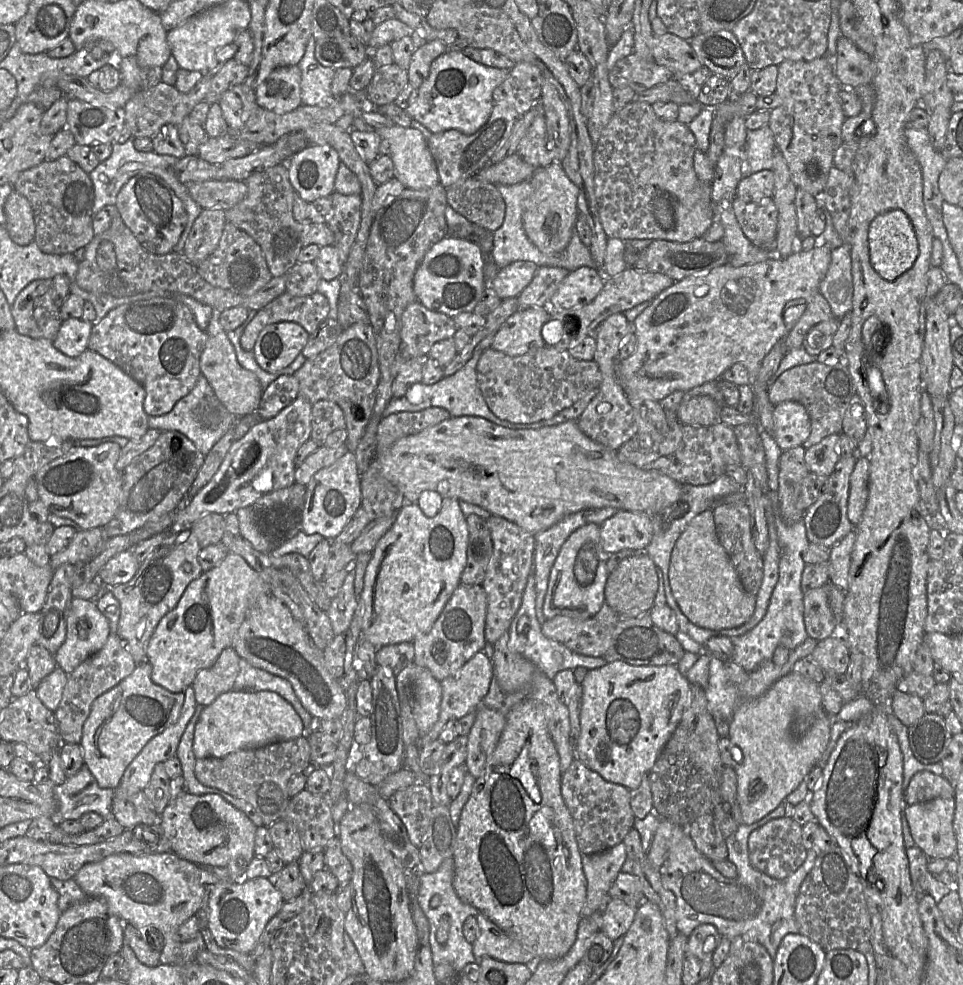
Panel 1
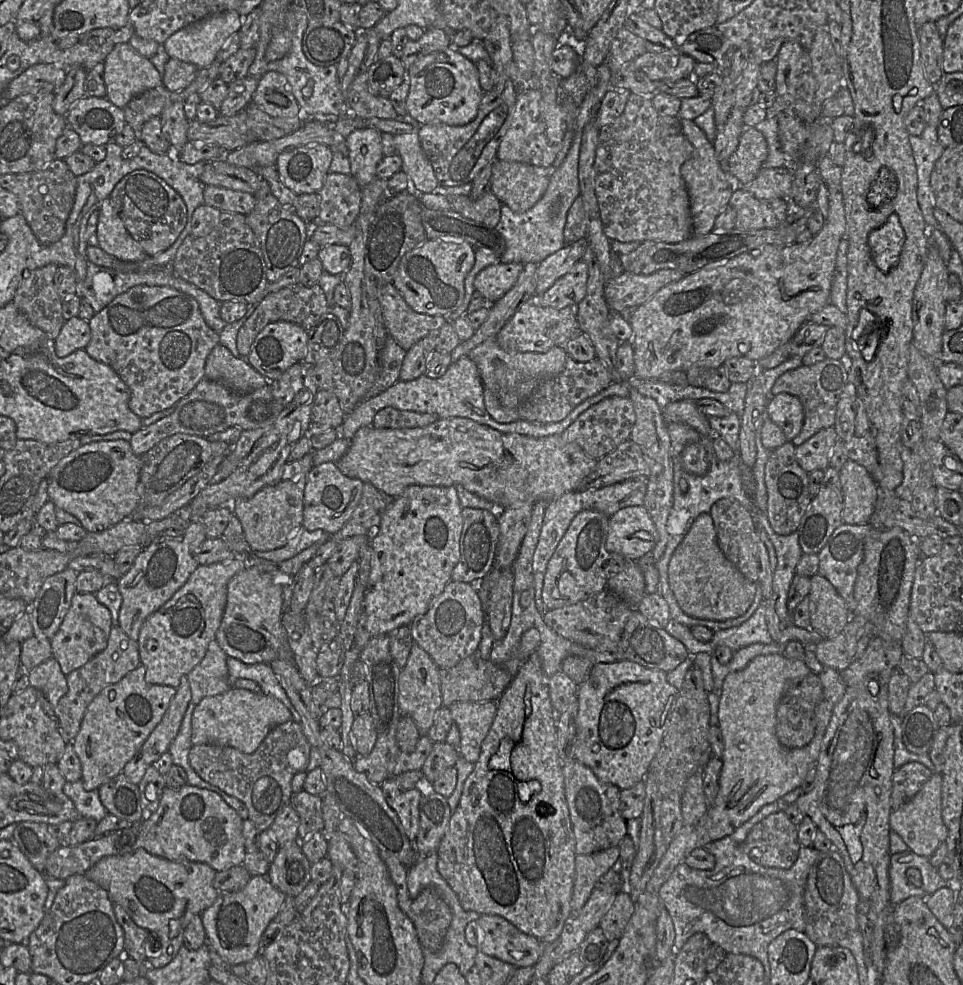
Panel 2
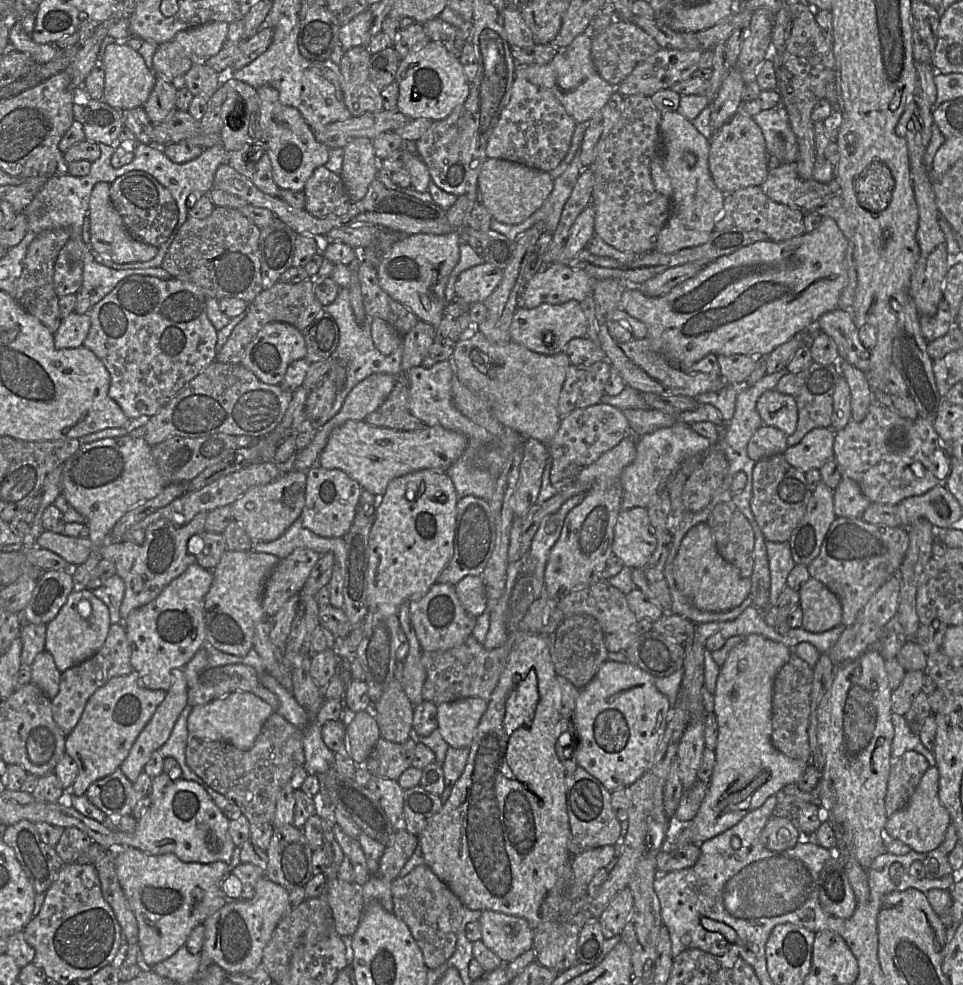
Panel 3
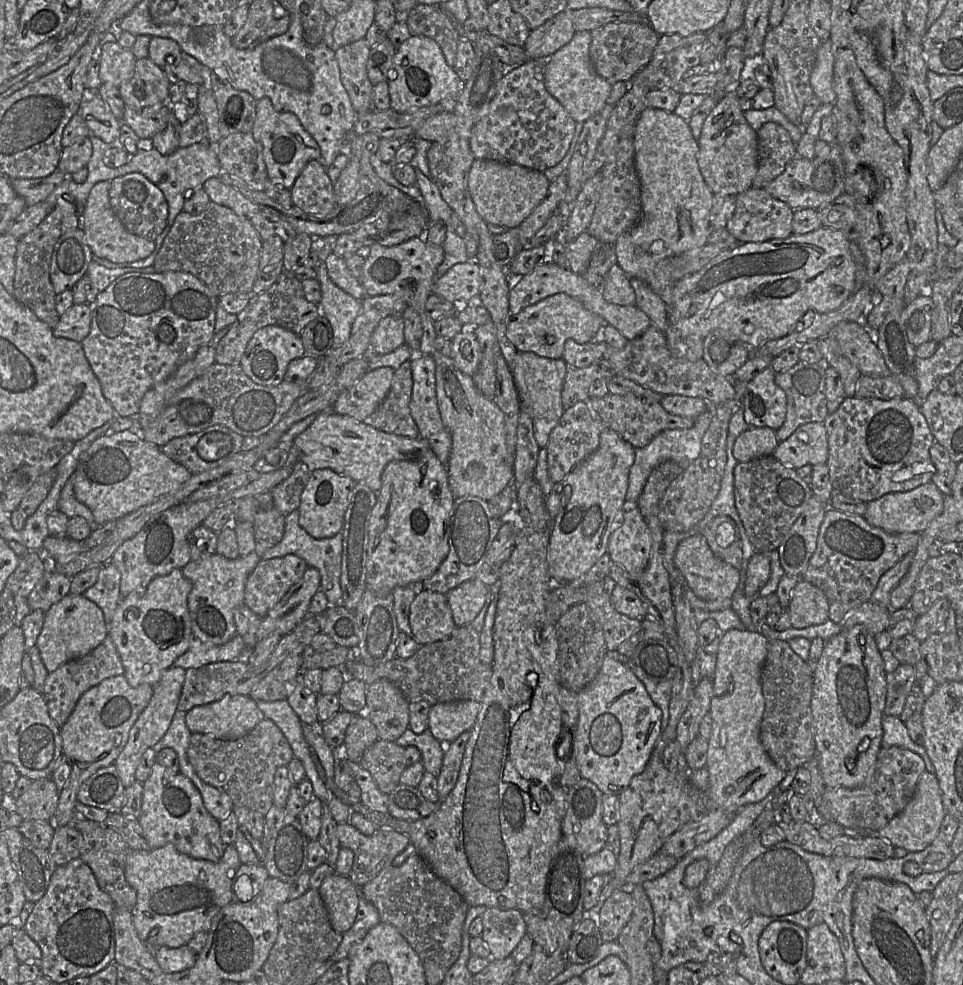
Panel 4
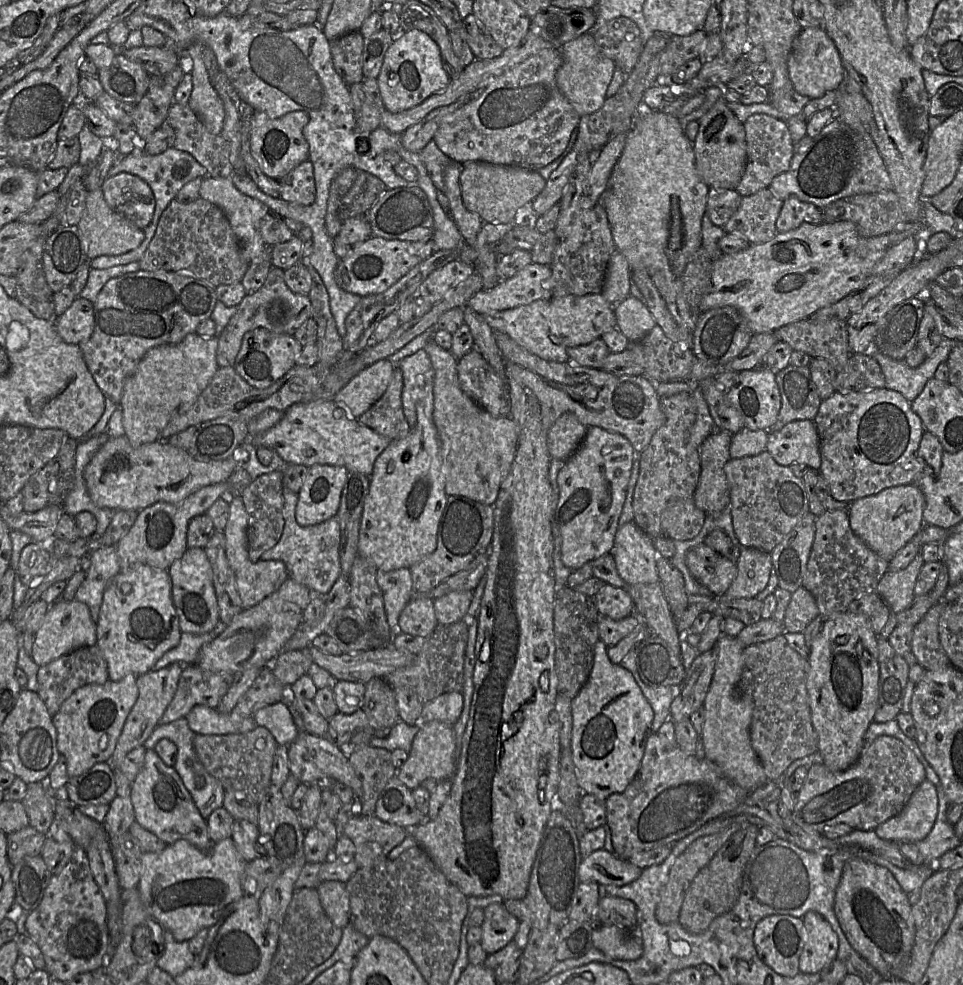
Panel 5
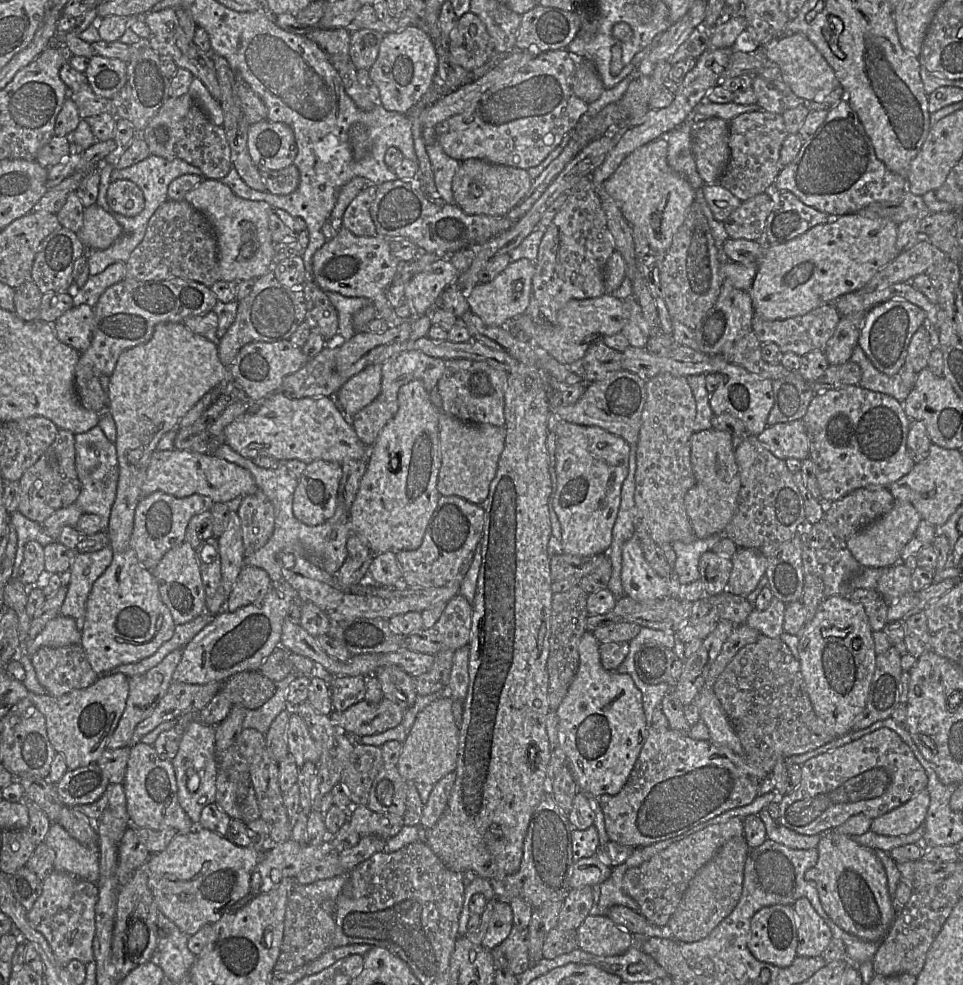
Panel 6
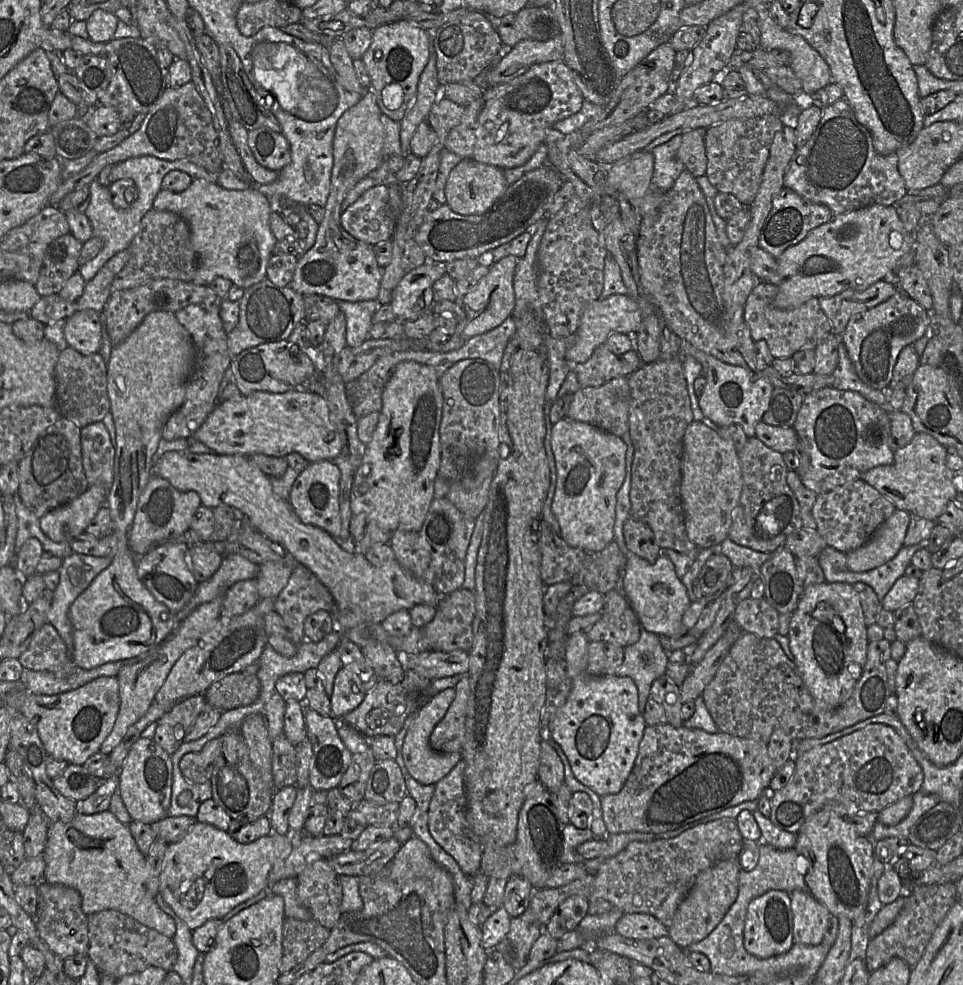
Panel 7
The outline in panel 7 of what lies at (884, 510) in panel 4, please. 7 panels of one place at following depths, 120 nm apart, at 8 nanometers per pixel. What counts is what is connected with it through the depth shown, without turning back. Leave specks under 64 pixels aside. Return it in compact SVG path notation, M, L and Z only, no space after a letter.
M896 509L861 547L846 554L847 566L854 572L877 568L896 556L904 544L910 513Z

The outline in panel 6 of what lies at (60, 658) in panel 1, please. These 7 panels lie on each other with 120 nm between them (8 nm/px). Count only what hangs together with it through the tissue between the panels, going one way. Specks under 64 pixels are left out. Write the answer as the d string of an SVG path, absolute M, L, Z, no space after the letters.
M58 615L50 620L43 630L23 645L23 652L31 657L42 647L59 648L72 644L80 644L81 631L72 617Z

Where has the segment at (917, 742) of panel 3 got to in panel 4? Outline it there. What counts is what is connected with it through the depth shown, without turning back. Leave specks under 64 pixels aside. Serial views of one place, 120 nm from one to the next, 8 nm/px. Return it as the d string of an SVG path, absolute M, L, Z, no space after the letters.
M884 715L882 719L882 729L882 747L898 746L917 753L923 759L926 771L935 774L935 769L926 749L911 739L905 723L899 717Z

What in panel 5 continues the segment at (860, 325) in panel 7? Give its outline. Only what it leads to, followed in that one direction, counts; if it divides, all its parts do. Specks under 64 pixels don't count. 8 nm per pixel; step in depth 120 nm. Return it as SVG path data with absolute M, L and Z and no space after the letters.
M914 297L902 301L883 319L874 340L881 354L903 360L916 347L919 325L925 310L925 300Z

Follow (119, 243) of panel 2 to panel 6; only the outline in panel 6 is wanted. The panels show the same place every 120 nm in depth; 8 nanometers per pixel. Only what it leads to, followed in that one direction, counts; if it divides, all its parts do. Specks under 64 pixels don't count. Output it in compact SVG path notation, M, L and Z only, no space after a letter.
M96 203L85 207L83 224L76 233L87 249L104 250L122 234L122 227L114 217Z

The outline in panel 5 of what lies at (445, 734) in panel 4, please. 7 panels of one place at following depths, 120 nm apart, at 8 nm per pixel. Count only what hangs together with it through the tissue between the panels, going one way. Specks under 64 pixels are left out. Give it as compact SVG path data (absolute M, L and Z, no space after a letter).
M445 693L424 704L421 722L441 721L454 725L461 716L462 710L462 693Z

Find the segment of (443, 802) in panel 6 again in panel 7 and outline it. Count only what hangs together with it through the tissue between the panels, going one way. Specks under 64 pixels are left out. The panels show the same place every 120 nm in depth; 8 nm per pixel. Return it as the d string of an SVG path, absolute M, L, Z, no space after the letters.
M461 759L457 765L435 785L428 812L428 827L434 840L457 861L468 876L480 871L483 853L482 840L473 833L467 818L467 797L464 786L466 763Z

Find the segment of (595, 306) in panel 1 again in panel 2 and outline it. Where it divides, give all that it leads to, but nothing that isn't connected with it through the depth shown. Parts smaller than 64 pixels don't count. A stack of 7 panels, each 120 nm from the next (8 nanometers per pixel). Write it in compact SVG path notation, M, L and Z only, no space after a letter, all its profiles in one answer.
M661 269L648 275L623 271L606 281L604 298L612 312L626 317L628 310L645 303L660 289L680 280L684 275L673 269Z

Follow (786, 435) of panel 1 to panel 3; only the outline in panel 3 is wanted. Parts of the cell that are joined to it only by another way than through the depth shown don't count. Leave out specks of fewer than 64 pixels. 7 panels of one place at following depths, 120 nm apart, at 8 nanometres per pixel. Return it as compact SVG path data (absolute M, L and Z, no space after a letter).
M776 389L765 391L757 400L756 409L764 425L774 426L787 436L794 433L798 422L795 399Z

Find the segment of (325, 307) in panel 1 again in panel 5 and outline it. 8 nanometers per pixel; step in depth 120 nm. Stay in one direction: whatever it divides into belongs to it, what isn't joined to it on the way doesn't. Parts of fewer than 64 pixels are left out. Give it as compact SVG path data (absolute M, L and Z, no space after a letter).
M272 267L263 286L255 293L244 297L237 306L235 315L217 338L218 366L233 367L243 337L247 332L263 328L272 333L293 336L296 330L309 318L311 318L311 302L308 296L293 293L285 282L284 270L279 267Z

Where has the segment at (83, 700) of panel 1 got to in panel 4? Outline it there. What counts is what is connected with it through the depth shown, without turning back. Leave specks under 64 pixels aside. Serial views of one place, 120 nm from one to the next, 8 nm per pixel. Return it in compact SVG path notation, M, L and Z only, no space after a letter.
M107 635L104 641L89 654L68 661L45 680L42 695L48 707L50 718L61 728L69 719L80 697L103 680L124 674L124 668L115 644Z

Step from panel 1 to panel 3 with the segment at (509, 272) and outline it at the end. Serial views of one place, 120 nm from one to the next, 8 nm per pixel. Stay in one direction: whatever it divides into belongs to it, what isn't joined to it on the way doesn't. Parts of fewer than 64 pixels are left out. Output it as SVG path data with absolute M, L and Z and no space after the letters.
M484 262L463 271L455 283L455 291L459 297L470 304L485 303L502 278L502 268Z

